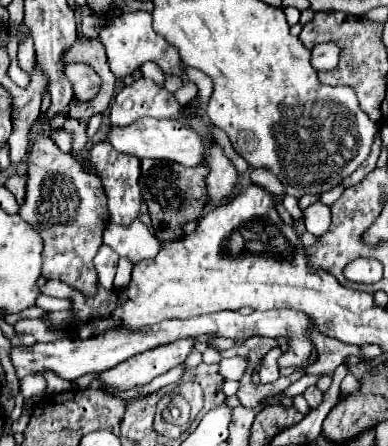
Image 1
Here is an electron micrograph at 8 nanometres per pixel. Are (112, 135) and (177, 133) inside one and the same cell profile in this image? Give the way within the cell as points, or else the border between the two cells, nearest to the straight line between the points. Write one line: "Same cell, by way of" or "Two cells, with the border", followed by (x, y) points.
Same cell, by way of (146, 147)

